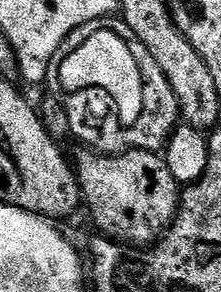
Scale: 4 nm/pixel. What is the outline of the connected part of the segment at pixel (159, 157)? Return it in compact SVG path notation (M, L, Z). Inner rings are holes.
M83 149L73 159L73 169L77 174L82 202L91 210L91 219L100 236L128 245L151 245L170 227L179 212L181 184L169 173L169 165L162 154L153 151L120 150L118 153L100 153Z

